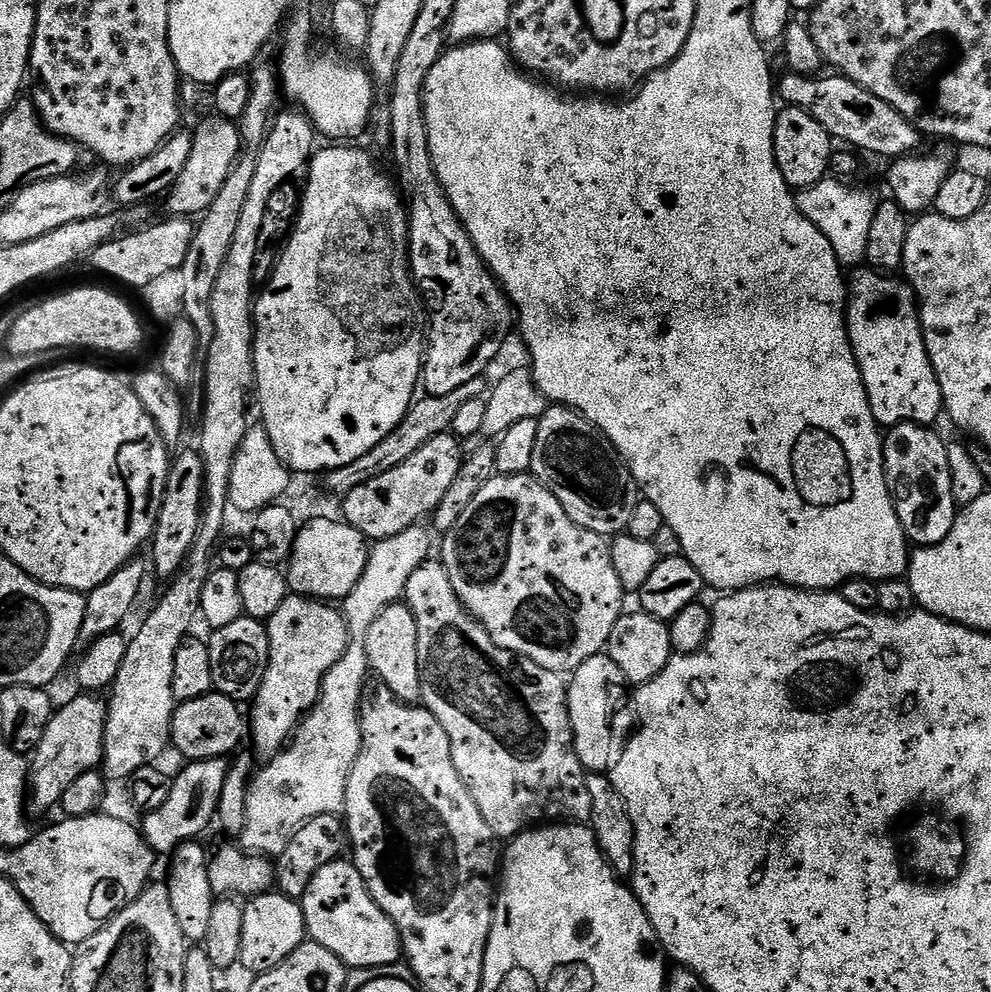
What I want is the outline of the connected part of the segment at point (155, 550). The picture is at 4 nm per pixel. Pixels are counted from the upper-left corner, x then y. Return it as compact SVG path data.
M199 451L184 452L180 457L171 461L168 470L168 485L164 491L164 501L160 507L158 514L158 522L156 523L156 531L153 532L150 541L150 549L152 548L152 564L150 560L150 568L157 572L160 576L175 577L176 573L183 568L184 563L188 561L190 550L194 546L194 538L200 529L200 514L204 502L204 467L202 466L202 458Z

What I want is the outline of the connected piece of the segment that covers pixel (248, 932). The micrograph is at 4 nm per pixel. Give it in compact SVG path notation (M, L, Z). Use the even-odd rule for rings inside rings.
M269 890L260 896L251 897L244 904L242 914L242 944L240 950L241 969L259 974L278 966L298 946L305 943L306 922L304 921L304 909L300 900L291 900L279 890Z

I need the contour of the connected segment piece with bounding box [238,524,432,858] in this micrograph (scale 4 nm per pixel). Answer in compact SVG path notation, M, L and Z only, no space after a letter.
M423 525L408 527L402 534L392 539L377 541L370 549L368 561L357 585L342 600L344 621L348 623L348 649L332 669L320 687L320 700L312 707L312 711L300 721L291 740L288 741L279 756L272 757L263 765L264 769L255 773L248 785L248 801L246 802L246 826L238 837L239 847L249 854L279 858L282 850L290 842L290 838L310 818L319 816L340 816L344 811L346 798L346 782L350 778L350 770L360 753L360 698L366 687L364 679L370 676L368 655L364 649L366 634L370 634L370 626L374 626L374 618L386 610L386 606L397 603L403 597L410 575L414 570L429 561L432 540L429 529Z

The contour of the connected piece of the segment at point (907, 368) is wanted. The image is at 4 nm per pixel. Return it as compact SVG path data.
M880 270L857 271L848 289L848 337L877 424L935 425L944 399L928 357L916 291L903 279Z

